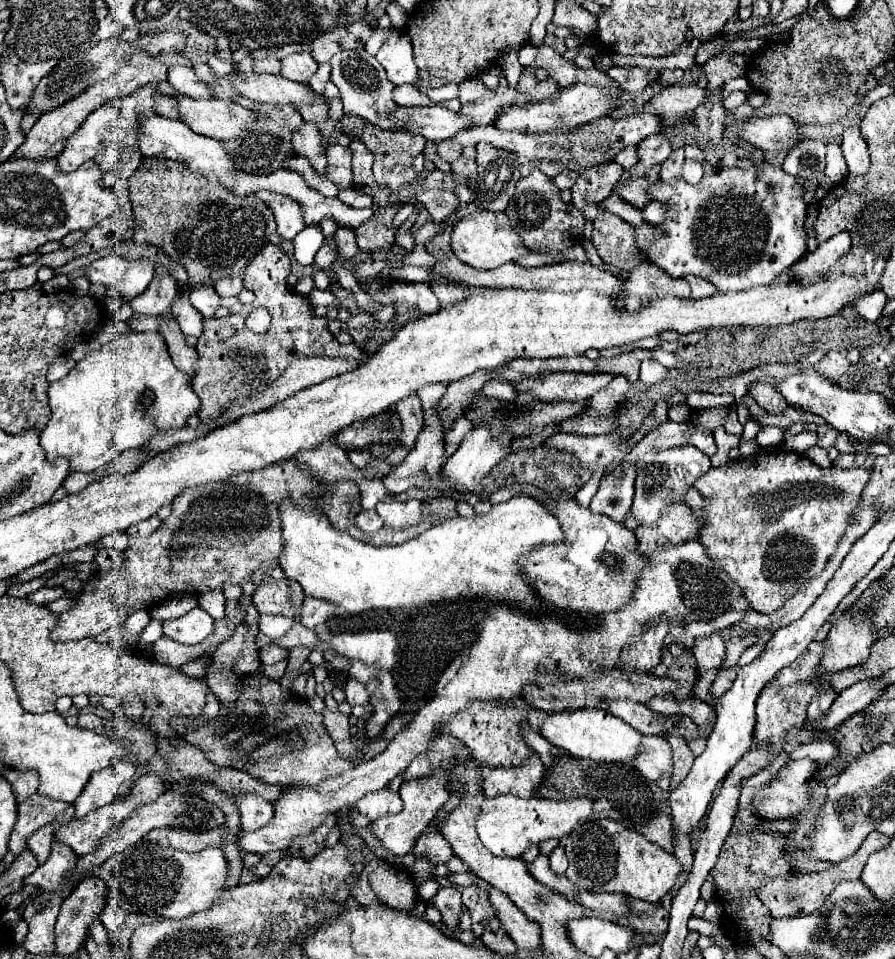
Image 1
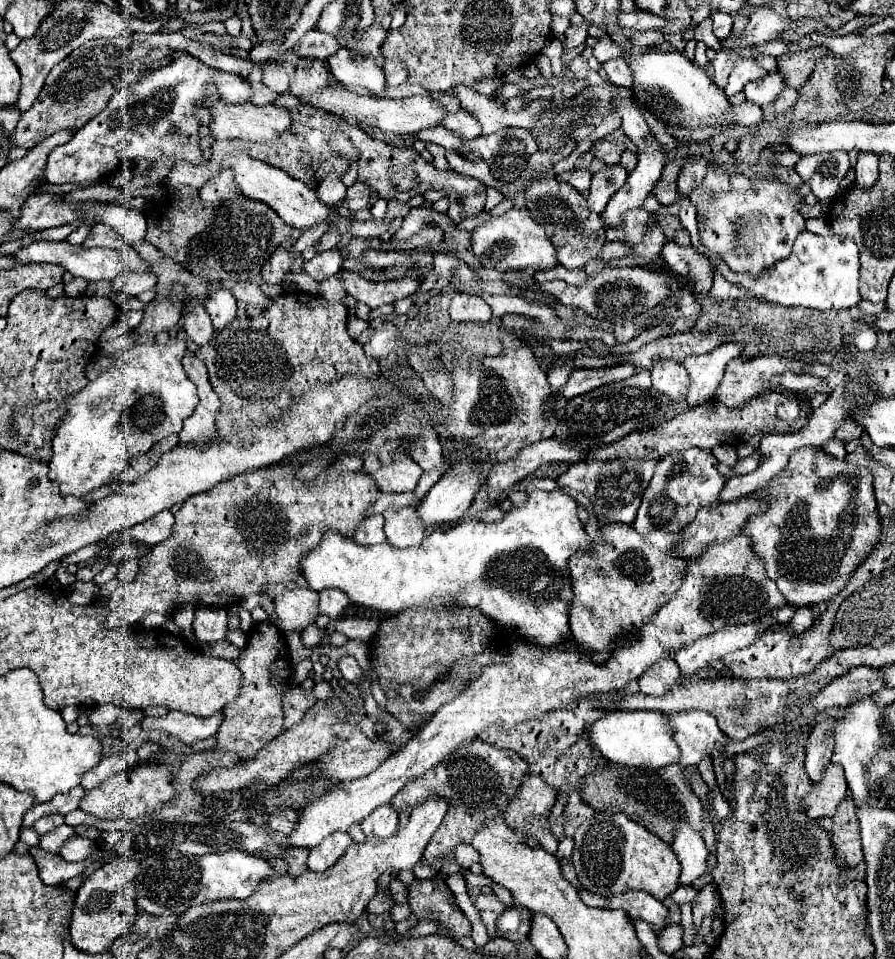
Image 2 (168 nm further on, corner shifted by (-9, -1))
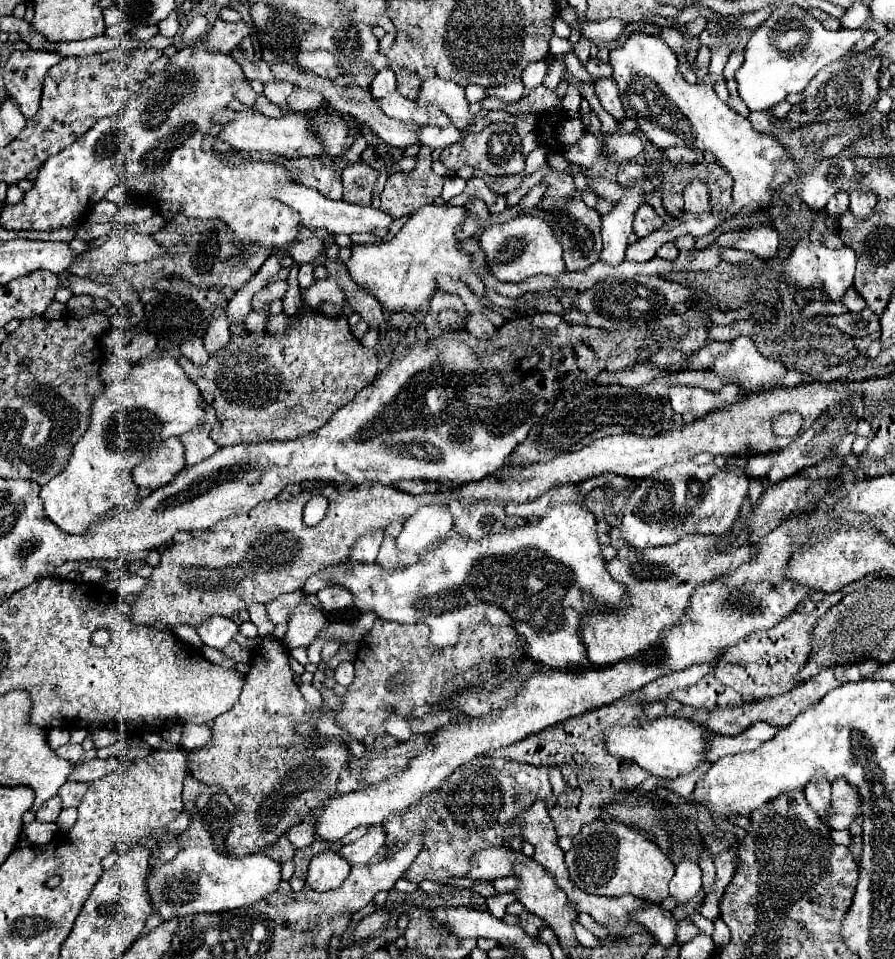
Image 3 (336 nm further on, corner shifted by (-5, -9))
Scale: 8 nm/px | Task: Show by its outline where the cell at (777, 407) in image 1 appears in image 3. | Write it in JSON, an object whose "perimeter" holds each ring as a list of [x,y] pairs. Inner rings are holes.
{"perimeter":[[[779,415],[779,419],[773,421],[773,431],[777,435],[793,437],[801,429],[801,417],[799,415]]]}

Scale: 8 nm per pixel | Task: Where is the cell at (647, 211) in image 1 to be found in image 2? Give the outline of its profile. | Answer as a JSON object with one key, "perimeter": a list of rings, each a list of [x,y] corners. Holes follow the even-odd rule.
{"perimeter":[[[679,195],[679,203],[681,203],[681,211],[679,211],[679,219],[683,223],[683,227],[691,233],[691,241],[693,247],[699,253],[705,253],[709,257],[710,262],[716,270],[733,285],[751,291],[757,297],[763,297],[771,303],[779,303],[779,305],[801,305],[801,307],[813,307],[813,309],[849,309],[855,307],[861,299],[861,295],[857,293],[857,269],[859,269],[859,249],[853,243],[853,239],[849,237],[839,237],[839,235],[831,235],[831,237],[821,237],[815,235],[811,231],[803,231],[793,245],[793,251],[789,257],[777,261],[773,267],[769,267],[767,271],[763,271],[757,277],[751,277],[747,273],[733,273],[729,271],[723,259],[713,253],[709,253],[701,241],[699,241],[699,233],[697,233],[697,213],[693,203],[689,201],[689,197]]]}

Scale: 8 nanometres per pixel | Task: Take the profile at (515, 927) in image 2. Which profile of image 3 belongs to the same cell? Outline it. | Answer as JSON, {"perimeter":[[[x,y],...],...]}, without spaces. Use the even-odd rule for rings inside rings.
{"perimeter":[[[523,911],[521,915],[517,915],[517,917],[515,917],[515,923],[521,925],[521,927],[527,931],[527,935],[531,935],[531,937],[539,935],[539,931],[541,931],[543,925],[545,925],[545,923],[541,923],[541,919],[537,919],[535,915],[531,915],[531,913],[527,913],[527,911]]]}

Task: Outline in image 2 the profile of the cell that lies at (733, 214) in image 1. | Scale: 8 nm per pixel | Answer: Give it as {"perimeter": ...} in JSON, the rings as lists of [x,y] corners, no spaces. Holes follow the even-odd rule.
{"perimeter":[[[753,179],[747,191],[735,191],[721,195],[711,201],[703,197],[697,205],[699,213],[705,213],[705,225],[701,233],[701,243],[719,257],[725,259],[731,271],[759,275],[771,267],[777,259],[789,255],[797,235],[805,229],[805,219],[799,213],[801,199],[795,193],[793,185],[775,179]]]}

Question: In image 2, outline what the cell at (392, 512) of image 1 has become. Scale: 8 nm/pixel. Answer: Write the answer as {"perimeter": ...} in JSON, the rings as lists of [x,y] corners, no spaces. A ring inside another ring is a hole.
{"perimeter":[[[413,507],[387,509],[385,517],[385,535],[387,541],[397,549],[417,547],[425,537],[425,527],[417,523],[417,513]]]}

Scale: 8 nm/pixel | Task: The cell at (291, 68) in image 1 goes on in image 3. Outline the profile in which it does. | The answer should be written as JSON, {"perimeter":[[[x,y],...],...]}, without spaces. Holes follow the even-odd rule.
{"perimeter":[[[297,87],[288,97],[287,103],[294,112],[313,113],[324,104],[324,97],[318,91]]]}

